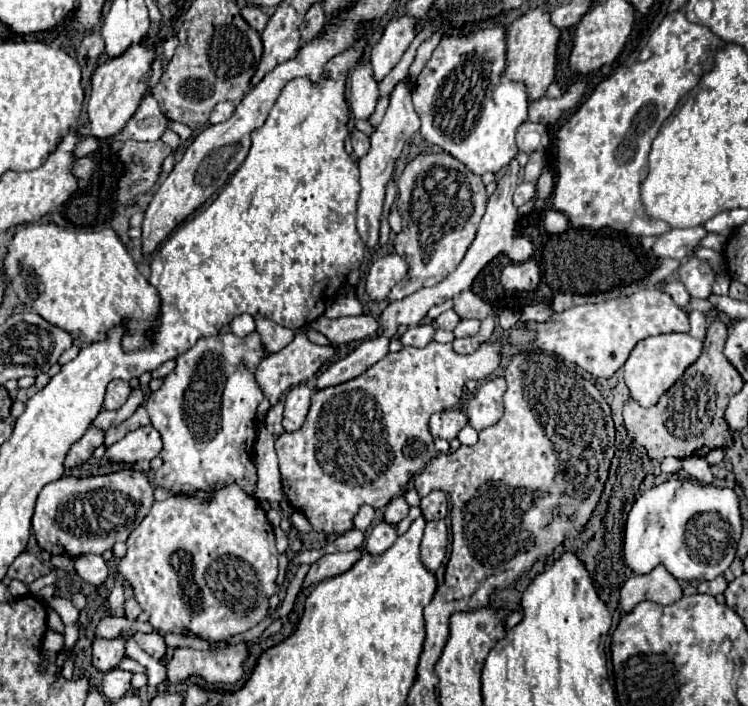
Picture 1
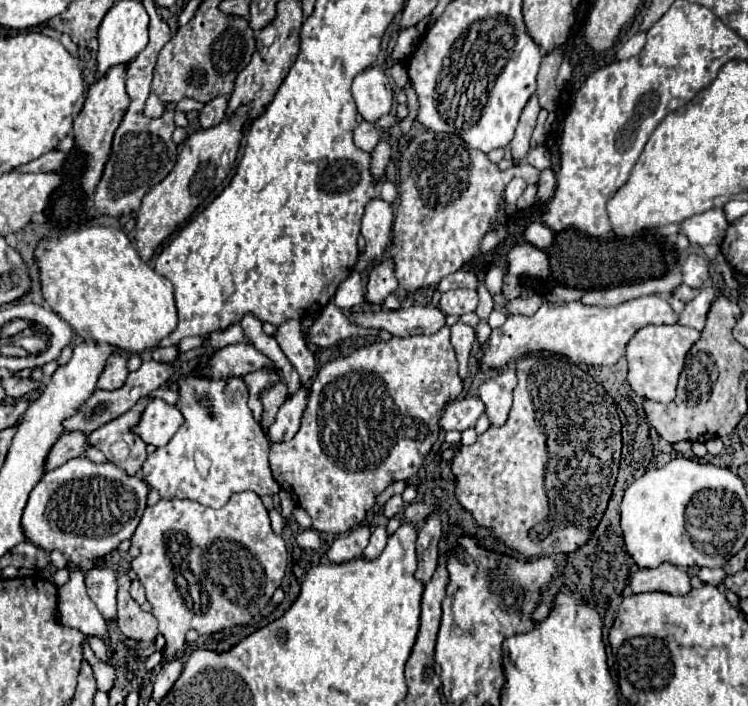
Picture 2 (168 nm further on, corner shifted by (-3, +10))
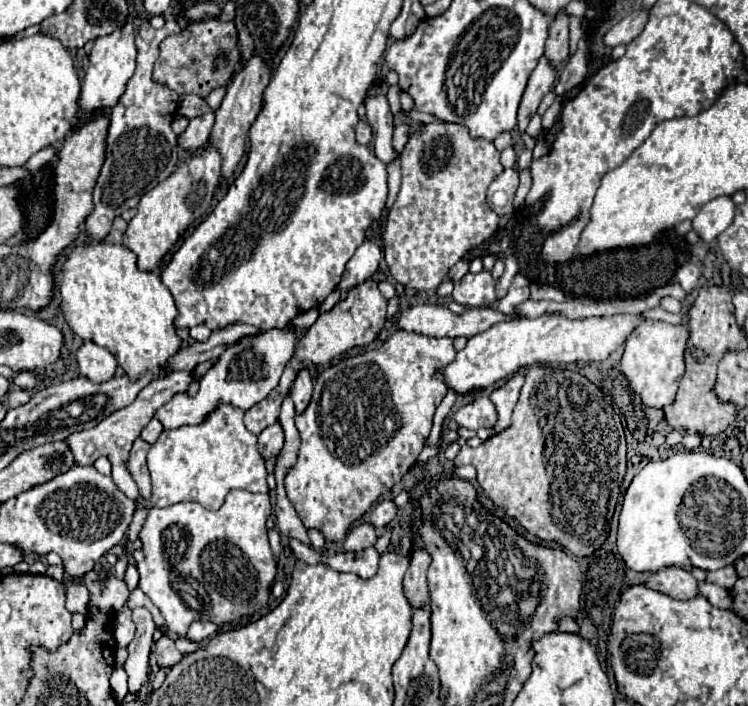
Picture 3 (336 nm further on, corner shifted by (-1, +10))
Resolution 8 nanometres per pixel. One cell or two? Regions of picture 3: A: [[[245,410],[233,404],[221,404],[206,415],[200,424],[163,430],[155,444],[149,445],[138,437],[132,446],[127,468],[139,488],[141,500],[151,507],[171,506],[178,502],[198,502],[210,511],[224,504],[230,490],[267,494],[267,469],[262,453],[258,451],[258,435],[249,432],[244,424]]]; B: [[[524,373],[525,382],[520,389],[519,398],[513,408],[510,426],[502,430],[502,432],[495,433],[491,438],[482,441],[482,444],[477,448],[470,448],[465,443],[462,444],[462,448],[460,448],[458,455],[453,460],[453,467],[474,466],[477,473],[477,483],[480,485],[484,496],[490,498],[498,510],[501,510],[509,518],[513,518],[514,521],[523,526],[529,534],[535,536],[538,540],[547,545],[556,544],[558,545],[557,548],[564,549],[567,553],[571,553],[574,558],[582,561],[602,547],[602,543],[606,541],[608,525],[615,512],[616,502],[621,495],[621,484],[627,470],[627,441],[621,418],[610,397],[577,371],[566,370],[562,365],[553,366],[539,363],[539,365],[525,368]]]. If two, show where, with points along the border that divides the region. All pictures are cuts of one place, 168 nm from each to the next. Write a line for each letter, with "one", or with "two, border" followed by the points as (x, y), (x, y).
A: two, border (149, 445), (146, 452), (146, 467), (151, 489), (147, 502)
B: one

